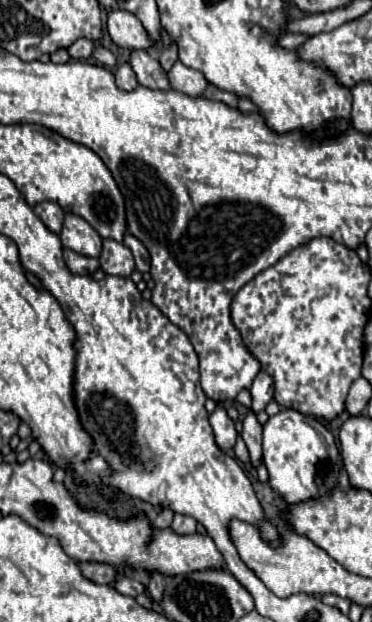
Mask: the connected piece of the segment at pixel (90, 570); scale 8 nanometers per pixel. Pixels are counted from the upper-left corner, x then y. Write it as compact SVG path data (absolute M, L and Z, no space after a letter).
M80 563L80 569L82 569L84 577L90 579L90 581L94 581L94 583L106 583L106 585L110 585L116 579L116 571L110 565L102 565L102 563Z

